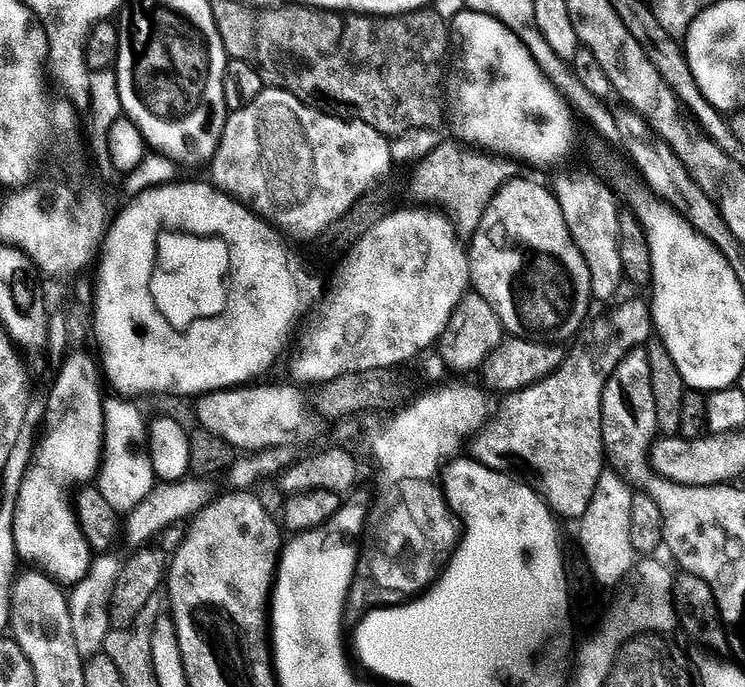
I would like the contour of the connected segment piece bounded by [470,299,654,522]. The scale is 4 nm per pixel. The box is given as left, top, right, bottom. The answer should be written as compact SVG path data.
M647 299L628 300L625 302L625 304L620 304L620 305L619 304L620 303L617 303L615 306L612 306L612 307L617 306L617 308L612 308L609 310L609 312L602 313L601 316L593 315L591 319L589 319L587 323L585 323L584 327L580 329L578 335L575 337L574 343L571 345L571 347L573 346L572 352L570 348L570 351L564 357L562 366L559 369L557 369L556 372L550 374L542 382L538 382L534 386L530 386L529 388L523 388L523 390L521 390L520 392L507 393L507 395L505 395L503 399L501 399L504 401L502 401L501 404L497 406L497 408L495 405L494 411L485 420L483 427L480 428L480 430L477 431L475 435L471 437L471 440L470 440L470 448L472 444L472 452L470 452L471 459L476 460L482 466L486 466L487 468L489 468L490 470L494 470L495 472L502 472L505 474L516 474L516 471L525 472L525 474L529 476L529 477L528 476L525 476L525 477L527 477L527 479L530 481L532 487L539 491L540 496L544 499L544 501L547 502L549 508L552 509L553 513L555 513L555 515L559 517L561 521L572 520L572 522L579 522L581 518L583 518L583 515L586 514L587 507L590 506L591 499L594 498L595 488L598 486L599 479L602 478L604 472L606 471L606 465L604 465L604 460L606 461L606 453L604 450L604 391L606 390L606 386L608 385L608 383L610 383L613 377L617 375L618 369L621 367L621 365L623 365L624 361L629 359L629 357L631 357L633 352L643 349L645 345L647 345L649 341L653 339L653 336L654 336L654 325L652 323L652 306L651 306L651 303L649 303Z

